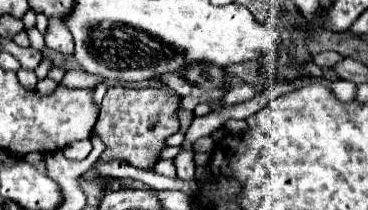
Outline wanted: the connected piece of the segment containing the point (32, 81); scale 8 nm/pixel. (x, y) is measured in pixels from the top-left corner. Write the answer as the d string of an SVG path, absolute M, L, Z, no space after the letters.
M19 70L19 72L17 72L17 78L19 78L19 84L21 84L23 88L27 88L27 90L35 90L35 86L37 86L37 78L35 78L33 72L29 72L29 70Z

